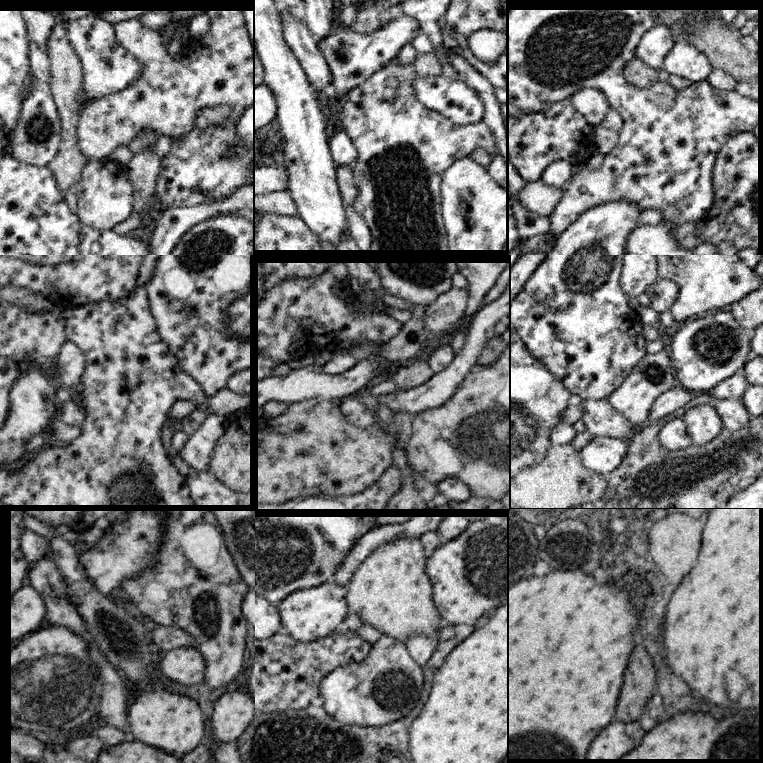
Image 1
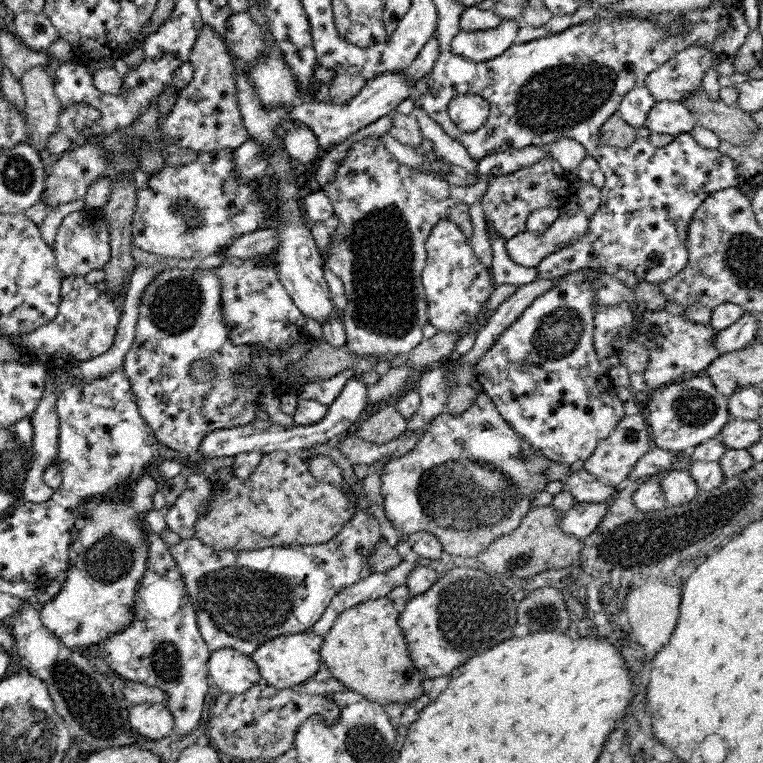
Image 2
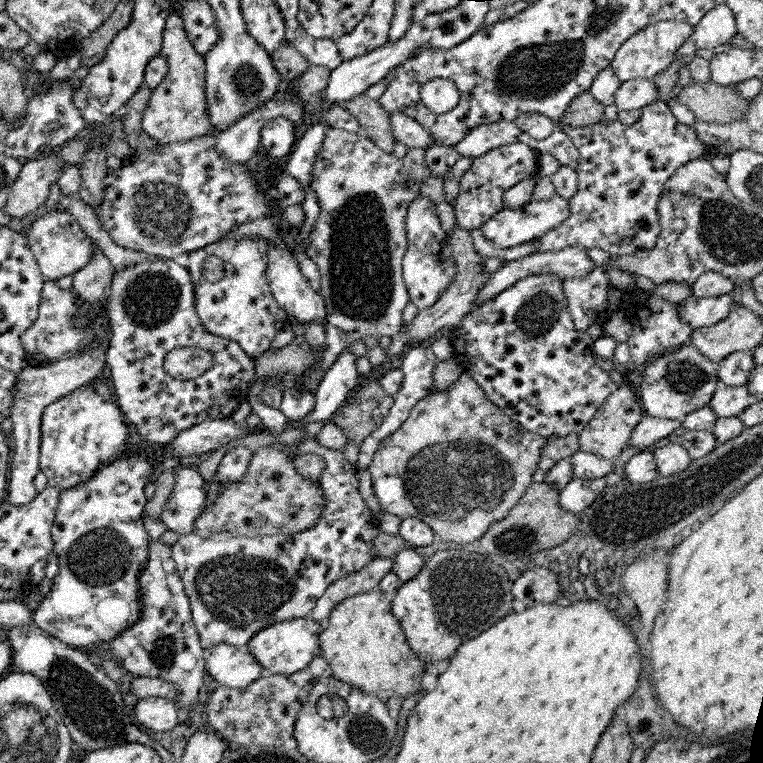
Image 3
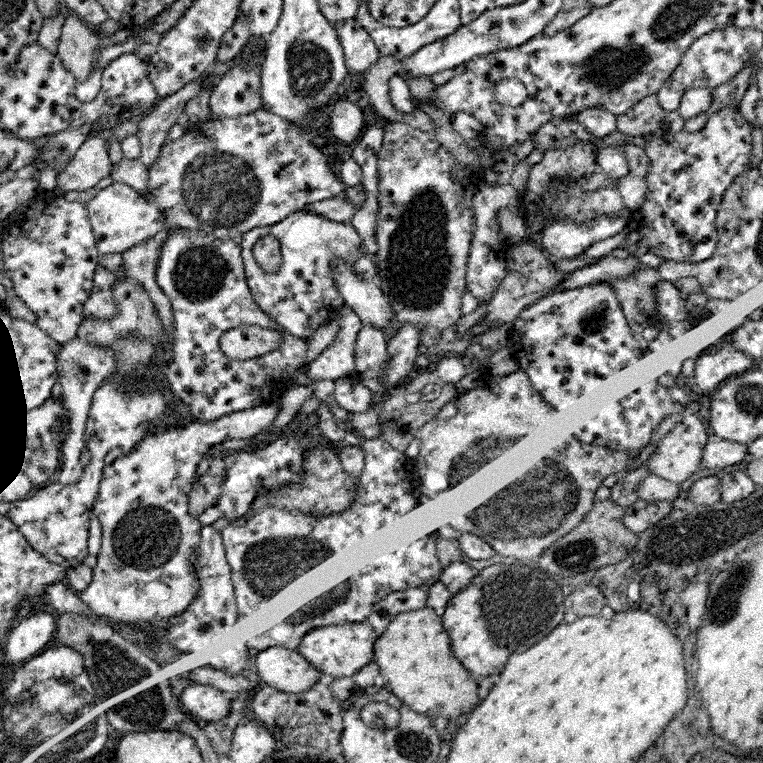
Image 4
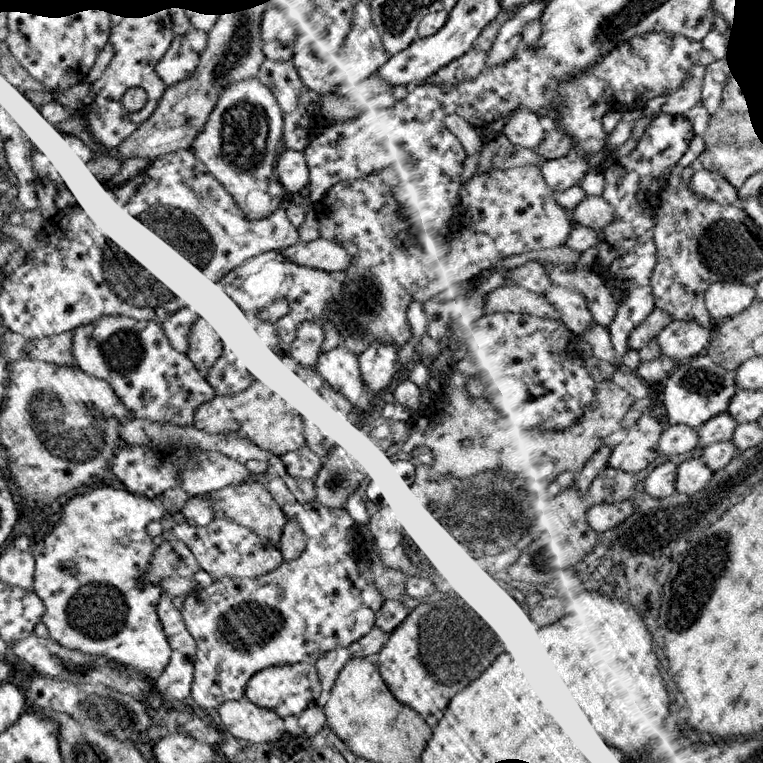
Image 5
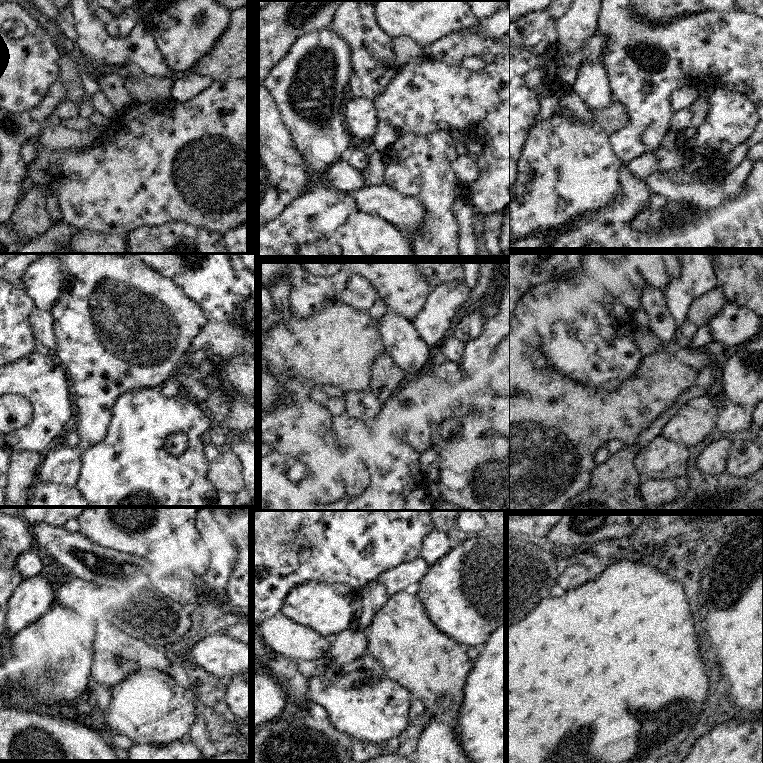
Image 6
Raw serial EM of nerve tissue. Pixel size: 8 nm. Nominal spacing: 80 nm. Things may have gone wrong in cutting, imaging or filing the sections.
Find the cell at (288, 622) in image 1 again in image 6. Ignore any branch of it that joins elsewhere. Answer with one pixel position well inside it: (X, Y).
(330, 608)

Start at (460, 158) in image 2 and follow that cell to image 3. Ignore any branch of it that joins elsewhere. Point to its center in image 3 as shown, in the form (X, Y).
(406, 131)

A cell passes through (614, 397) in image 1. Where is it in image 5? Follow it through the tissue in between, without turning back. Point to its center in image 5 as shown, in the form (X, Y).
(634, 453)

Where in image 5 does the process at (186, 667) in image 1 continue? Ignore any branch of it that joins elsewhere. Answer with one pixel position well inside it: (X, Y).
(180, 753)

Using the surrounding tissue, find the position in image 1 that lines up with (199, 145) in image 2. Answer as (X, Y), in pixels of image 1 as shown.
(219, 97)

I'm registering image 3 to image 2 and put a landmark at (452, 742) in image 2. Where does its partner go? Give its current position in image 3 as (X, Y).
(451, 724)

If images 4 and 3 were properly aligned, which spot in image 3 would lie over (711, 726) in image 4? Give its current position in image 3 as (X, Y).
(672, 709)

